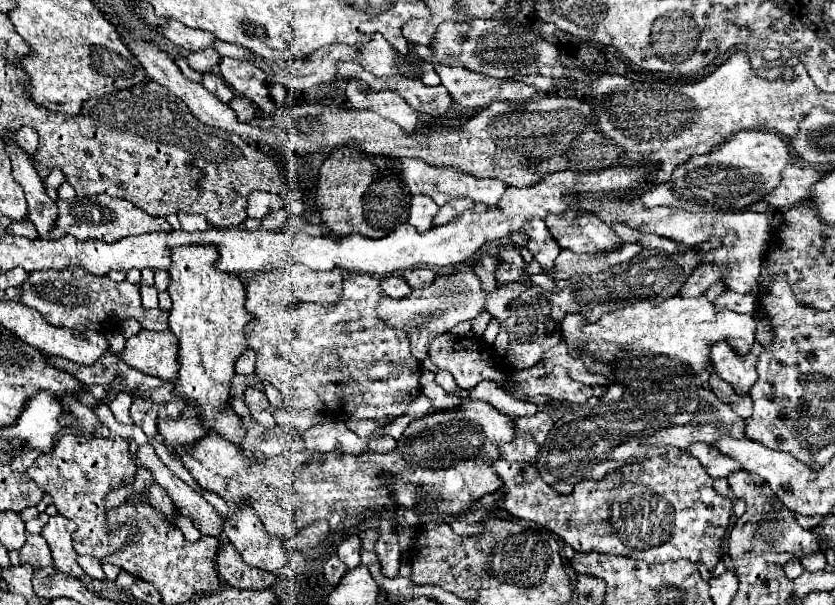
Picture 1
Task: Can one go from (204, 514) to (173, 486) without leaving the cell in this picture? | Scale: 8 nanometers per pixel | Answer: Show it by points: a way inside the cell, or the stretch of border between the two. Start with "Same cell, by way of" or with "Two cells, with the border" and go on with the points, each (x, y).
Same cell, by way of (182, 495)

